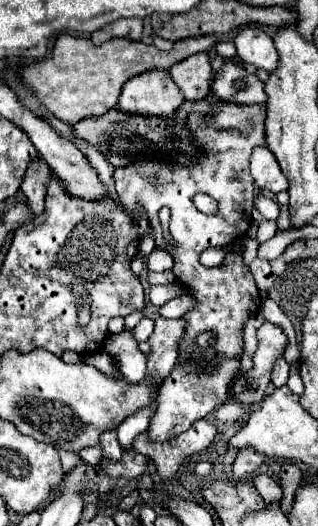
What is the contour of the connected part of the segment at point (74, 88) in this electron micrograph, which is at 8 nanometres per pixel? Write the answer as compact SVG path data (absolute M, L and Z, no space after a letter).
M59 34L51 56L23 68L21 82L27 86L29 92L37 96L41 106L45 106L55 118L77 124L85 116L99 116L111 110L121 94L123 84L147 70L153 68L171 68L173 64L199 54L207 52L215 46L215 36L197 36L197 38L183 38L173 44L169 52L161 52L155 46L147 46L143 42L131 40L109 40L103 46L95 46L89 38L79 38L71 34Z

